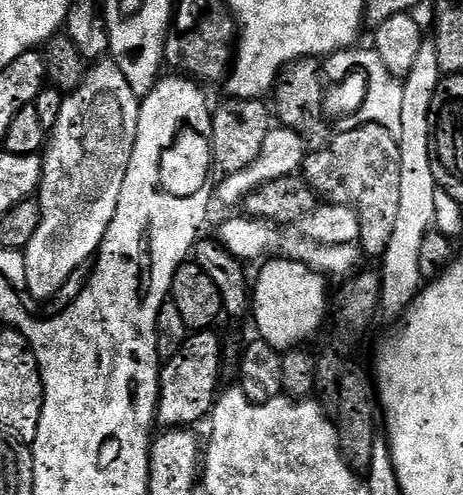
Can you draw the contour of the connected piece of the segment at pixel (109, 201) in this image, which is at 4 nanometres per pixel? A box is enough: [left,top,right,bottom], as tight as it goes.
[24,58,140,301]

